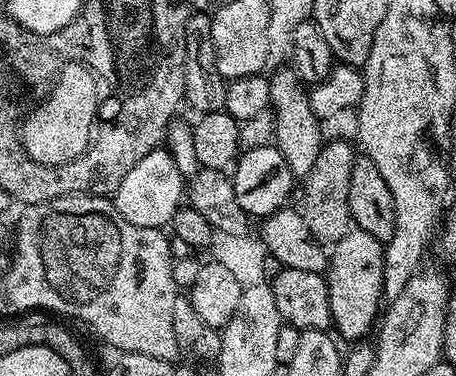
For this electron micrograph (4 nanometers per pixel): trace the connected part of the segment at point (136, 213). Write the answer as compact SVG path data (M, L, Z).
M158 146L151 150L151 154L147 154L147 158L135 162L135 166L127 170L127 178L119 182L119 190L113 193L111 199L127 222L144 228L164 229L172 225L173 215L182 207L186 192L186 177L182 176L179 166L175 166L169 151Z

